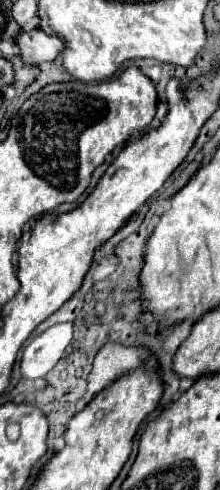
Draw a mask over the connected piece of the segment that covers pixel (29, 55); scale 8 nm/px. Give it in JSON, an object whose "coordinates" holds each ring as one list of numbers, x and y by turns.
{"coordinates":[[35,28,31,32,21,32,17,40,23,50,21,52,23,62,35,66,43,62,53,62,61,54,61,46,65,46,65,42,61,42,59,36,47,34,41,28]]}

